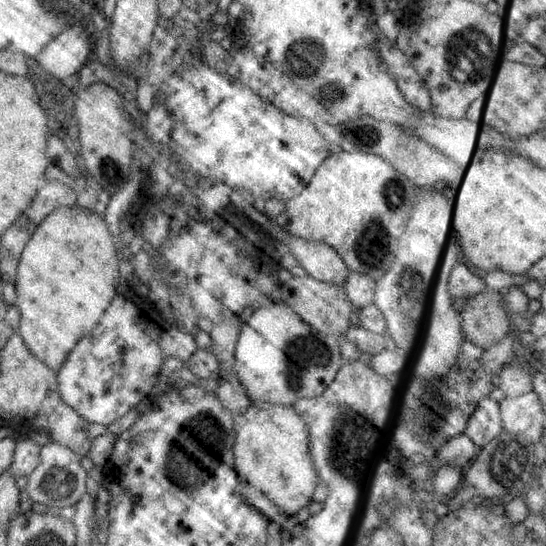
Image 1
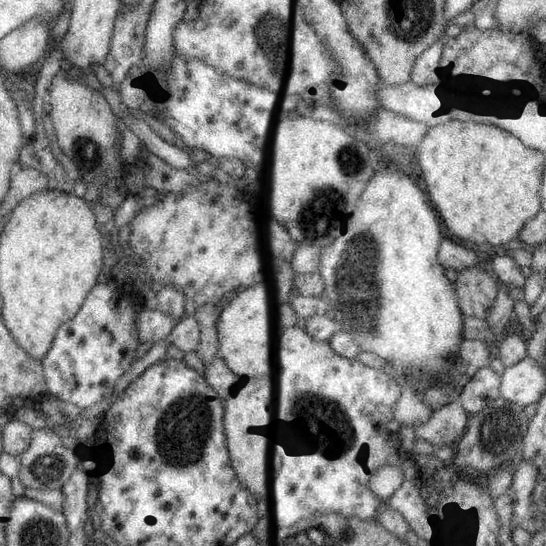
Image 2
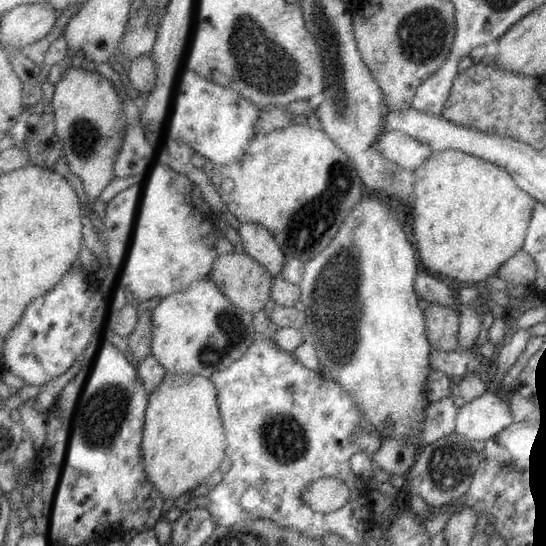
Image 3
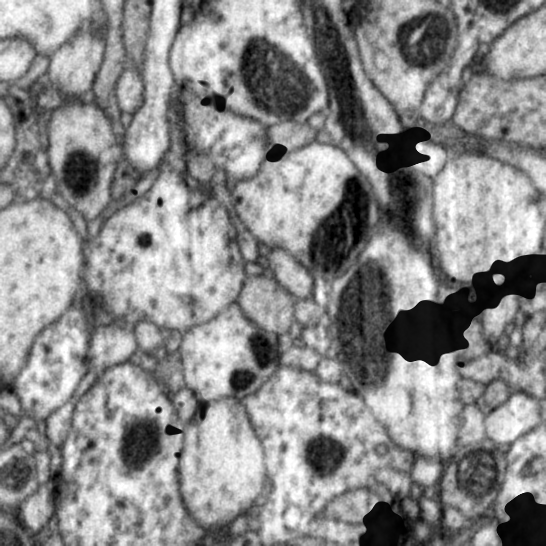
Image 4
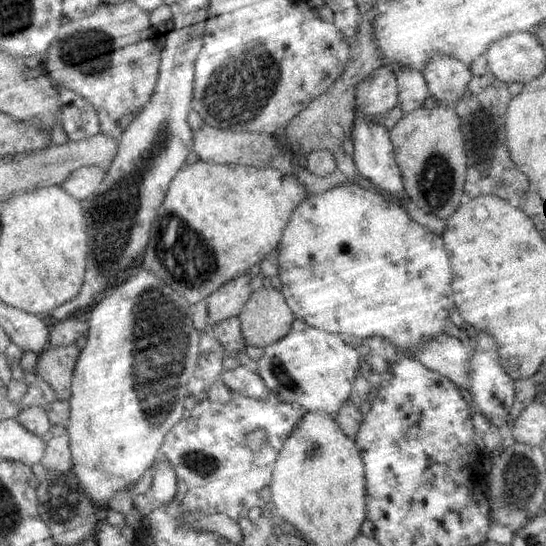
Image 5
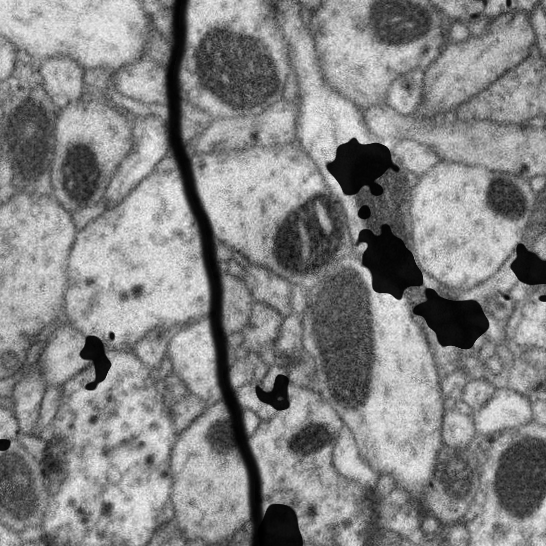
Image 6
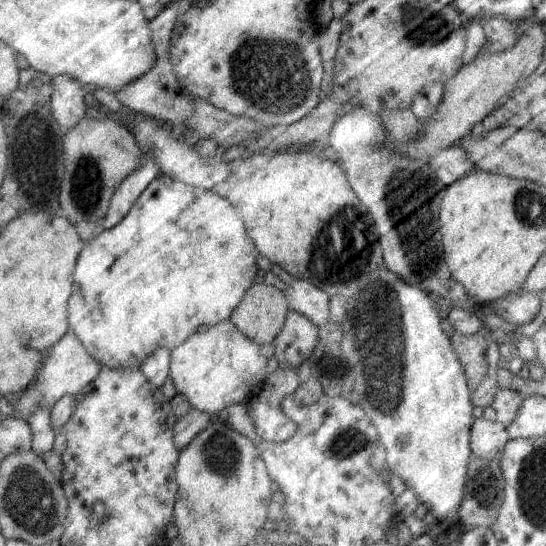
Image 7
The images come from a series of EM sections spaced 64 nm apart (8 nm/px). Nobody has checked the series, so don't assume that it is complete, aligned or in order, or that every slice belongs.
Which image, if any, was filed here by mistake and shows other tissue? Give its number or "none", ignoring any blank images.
none

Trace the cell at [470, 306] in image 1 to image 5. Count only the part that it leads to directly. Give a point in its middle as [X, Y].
[56, 365]

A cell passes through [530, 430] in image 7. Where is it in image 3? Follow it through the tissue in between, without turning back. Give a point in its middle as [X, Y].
[479, 421]

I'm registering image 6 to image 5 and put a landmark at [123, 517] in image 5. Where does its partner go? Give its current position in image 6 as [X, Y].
[391, 492]

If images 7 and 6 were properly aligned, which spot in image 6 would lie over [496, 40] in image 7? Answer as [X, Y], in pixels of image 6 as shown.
[476, 33]

